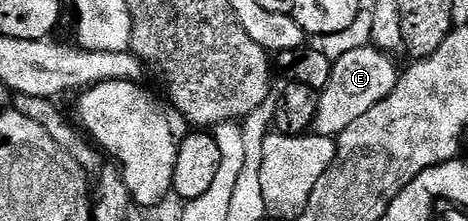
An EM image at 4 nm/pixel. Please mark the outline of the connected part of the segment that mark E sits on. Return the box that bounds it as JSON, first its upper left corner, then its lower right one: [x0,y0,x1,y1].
[313,47,400,138]

